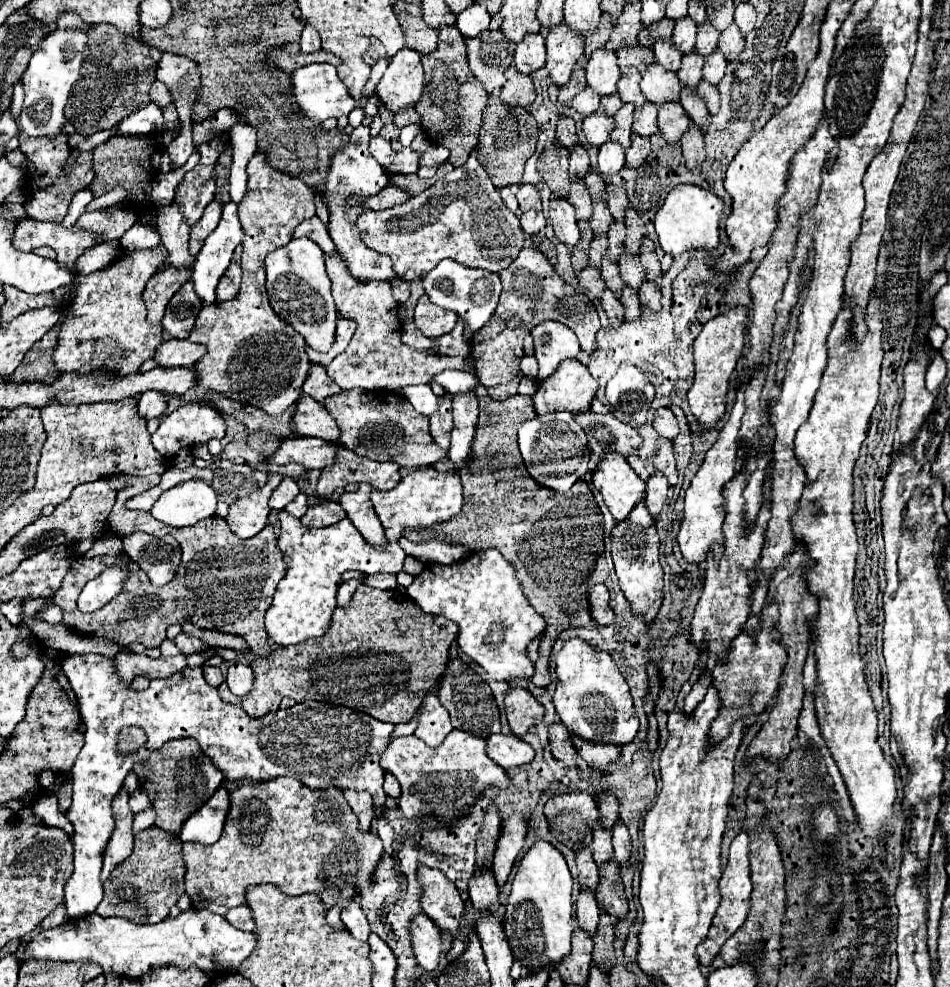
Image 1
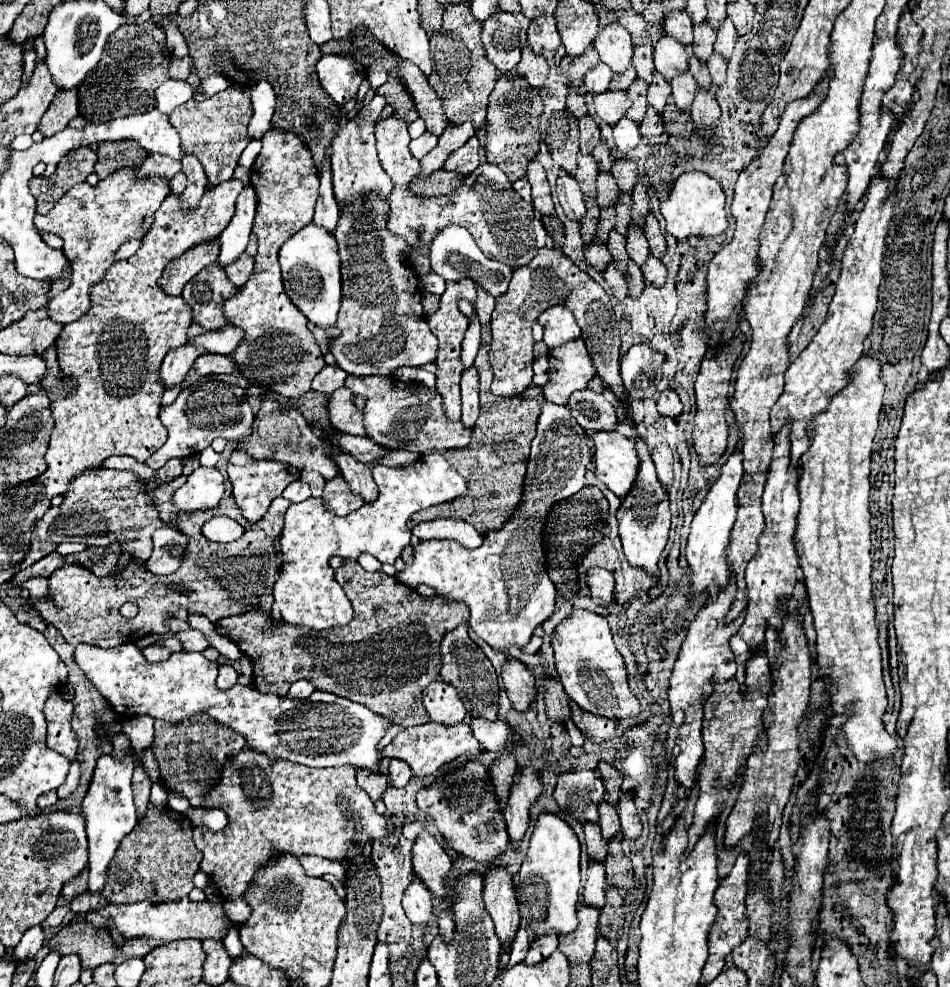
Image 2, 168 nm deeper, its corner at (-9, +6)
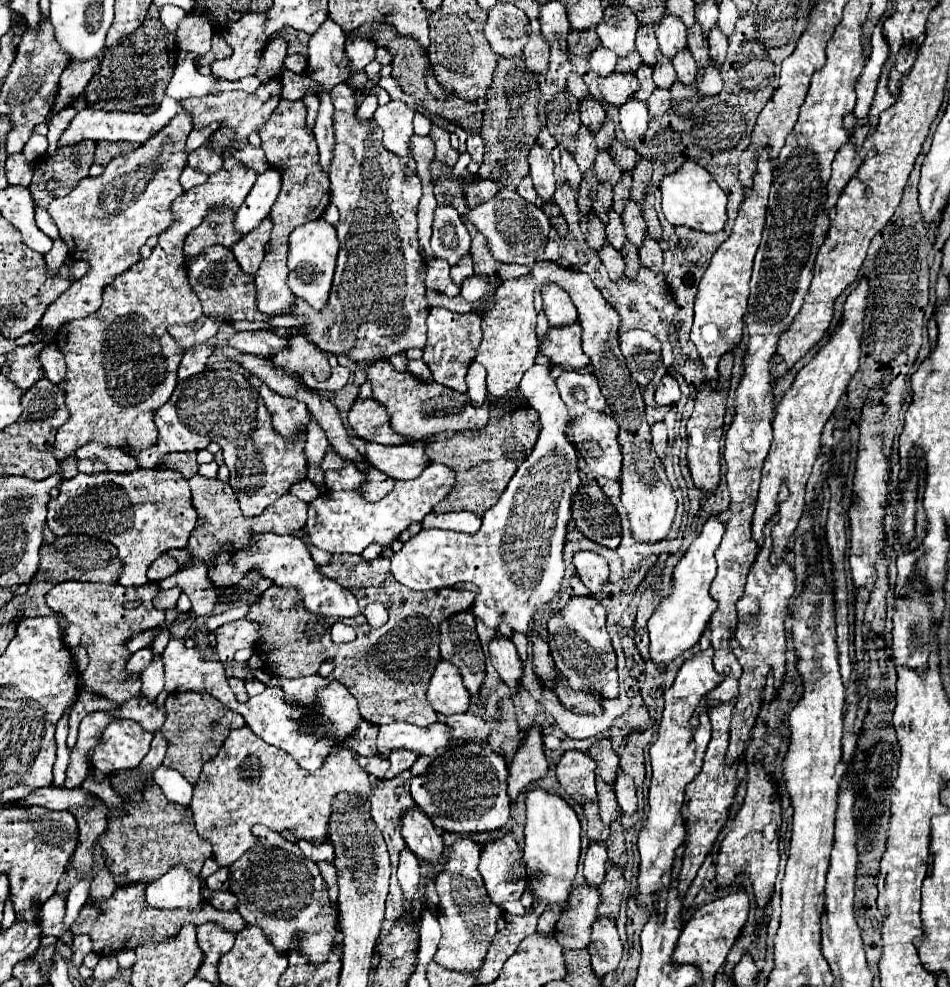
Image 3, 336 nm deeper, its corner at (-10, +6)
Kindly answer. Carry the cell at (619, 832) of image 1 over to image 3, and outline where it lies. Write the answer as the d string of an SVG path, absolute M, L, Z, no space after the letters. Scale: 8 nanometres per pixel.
M617 771L617 779L613 783L613 789L615 789L615 795L617 795L617 801L619 801L619 807L623 813L627 815L633 815L637 811L637 789L635 789L635 783L631 777L627 777L625 771Z

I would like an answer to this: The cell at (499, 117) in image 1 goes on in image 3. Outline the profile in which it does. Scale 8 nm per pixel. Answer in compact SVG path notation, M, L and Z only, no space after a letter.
M521 57L497 59L493 83L487 89L487 109L483 117L481 137L485 143L485 159L477 171L479 179L491 179L507 189L515 189L519 181L529 173L527 155L539 135L539 85L535 75L527 69Z

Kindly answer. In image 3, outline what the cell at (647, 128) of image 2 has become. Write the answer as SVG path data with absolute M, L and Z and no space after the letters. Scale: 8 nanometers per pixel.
M655 89L653 95L649 97L647 101L647 107L649 107L649 113L655 117L655 115L661 115L669 109L671 105L671 95L669 95L669 89Z

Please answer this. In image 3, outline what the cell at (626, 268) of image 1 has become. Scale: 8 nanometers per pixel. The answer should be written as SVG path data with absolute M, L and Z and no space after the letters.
M631 199L627 201L625 211L621 213L621 219L623 219L623 227L625 227L625 233L627 233L627 239L635 247L641 247L643 237L647 233L647 225L645 225L645 219L641 217L641 209L637 207L635 201L631 201Z

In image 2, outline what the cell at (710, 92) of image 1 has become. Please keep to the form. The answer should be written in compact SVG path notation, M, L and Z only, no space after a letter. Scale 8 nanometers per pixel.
M712 53L712 57L708 59L708 69L710 69L710 75L712 75L712 83L716 87L724 85L726 83L726 61L724 57L720 57L718 53Z

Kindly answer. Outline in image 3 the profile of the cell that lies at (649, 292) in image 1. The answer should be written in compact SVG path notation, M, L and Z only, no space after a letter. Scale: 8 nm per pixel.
M645 235L643 243L639 247L639 255L641 255L641 265L645 265L649 269L655 269L655 271L661 271L661 267L663 267L663 251L661 251L659 243L653 237Z

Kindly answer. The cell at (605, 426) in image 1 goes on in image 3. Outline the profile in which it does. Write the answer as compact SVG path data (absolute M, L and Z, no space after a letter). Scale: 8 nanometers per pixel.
M565 371L557 379L557 387L561 399L571 409L573 415L581 415L587 409L595 409L595 411L605 409L605 399L601 395L597 377L593 373Z

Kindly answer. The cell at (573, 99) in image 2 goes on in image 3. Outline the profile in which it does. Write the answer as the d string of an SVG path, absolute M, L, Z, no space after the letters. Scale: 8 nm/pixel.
M569 73L567 77L567 89L577 97L577 99L583 99L589 91L587 91L587 85L583 81L583 77L579 73Z

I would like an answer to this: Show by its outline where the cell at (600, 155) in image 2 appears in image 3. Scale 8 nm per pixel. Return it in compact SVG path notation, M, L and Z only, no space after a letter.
M607 117L607 119L603 121L603 125L601 125L601 129L595 133L595 143L597 143L599 149L609 149L609 143L611 143L613 137L615 137L615 125L613 125L613 121Z

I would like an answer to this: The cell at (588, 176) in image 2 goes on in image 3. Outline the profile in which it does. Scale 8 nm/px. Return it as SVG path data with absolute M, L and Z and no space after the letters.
M581 125L577 131L577 149L575 149L575 161L581 169L581 173L585 173L589 167L593 167L595 155L597 155L597 145L595 145L593 133L585 125Z

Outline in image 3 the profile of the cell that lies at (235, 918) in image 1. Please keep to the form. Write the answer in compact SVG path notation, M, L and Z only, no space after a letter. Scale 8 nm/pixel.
M203 885L203 899L209 901L213 907L221 911L233 911L237 907L237 899L231 891L211 891L207 885Z

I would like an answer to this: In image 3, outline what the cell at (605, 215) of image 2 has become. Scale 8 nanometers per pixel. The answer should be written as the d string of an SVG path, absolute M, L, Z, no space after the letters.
M599 183L597 187L597 197L593 203L593 211L597 213L597 217L605 223L607 221L607 211L611 209L613 203L613 191L611 191L611 183Z

